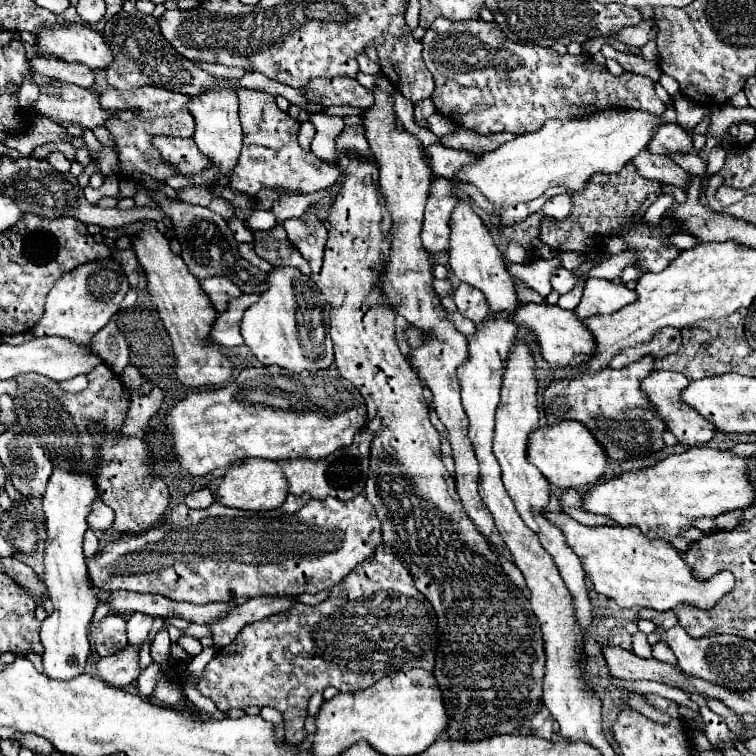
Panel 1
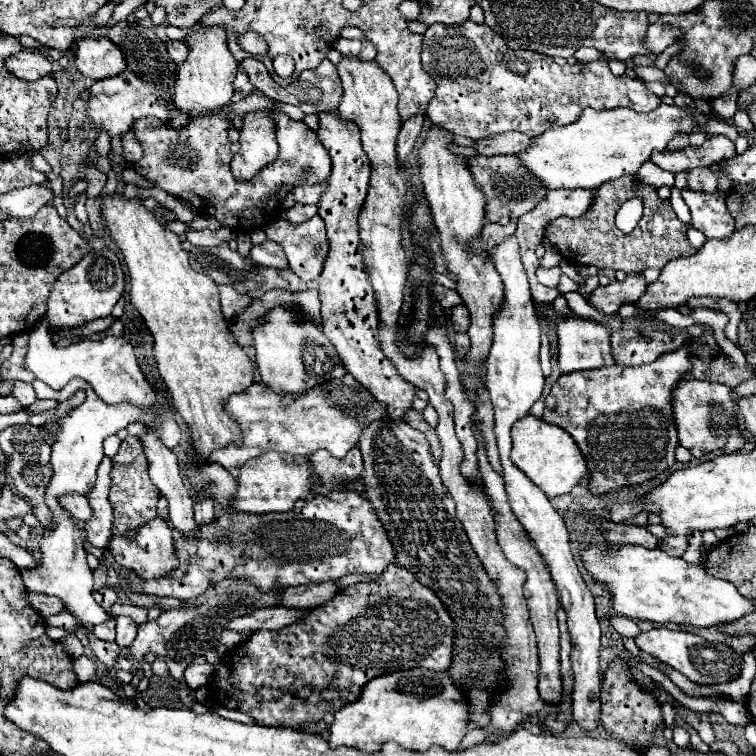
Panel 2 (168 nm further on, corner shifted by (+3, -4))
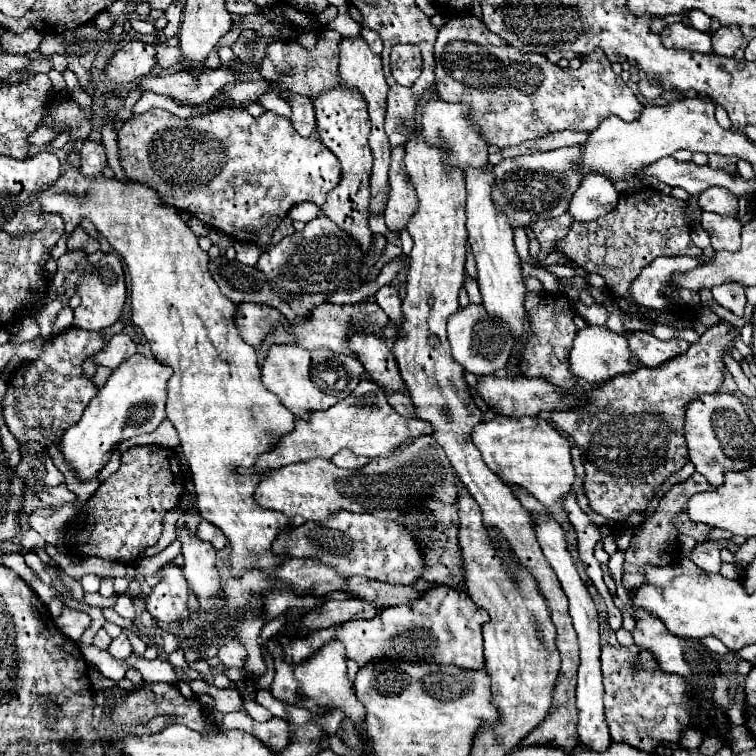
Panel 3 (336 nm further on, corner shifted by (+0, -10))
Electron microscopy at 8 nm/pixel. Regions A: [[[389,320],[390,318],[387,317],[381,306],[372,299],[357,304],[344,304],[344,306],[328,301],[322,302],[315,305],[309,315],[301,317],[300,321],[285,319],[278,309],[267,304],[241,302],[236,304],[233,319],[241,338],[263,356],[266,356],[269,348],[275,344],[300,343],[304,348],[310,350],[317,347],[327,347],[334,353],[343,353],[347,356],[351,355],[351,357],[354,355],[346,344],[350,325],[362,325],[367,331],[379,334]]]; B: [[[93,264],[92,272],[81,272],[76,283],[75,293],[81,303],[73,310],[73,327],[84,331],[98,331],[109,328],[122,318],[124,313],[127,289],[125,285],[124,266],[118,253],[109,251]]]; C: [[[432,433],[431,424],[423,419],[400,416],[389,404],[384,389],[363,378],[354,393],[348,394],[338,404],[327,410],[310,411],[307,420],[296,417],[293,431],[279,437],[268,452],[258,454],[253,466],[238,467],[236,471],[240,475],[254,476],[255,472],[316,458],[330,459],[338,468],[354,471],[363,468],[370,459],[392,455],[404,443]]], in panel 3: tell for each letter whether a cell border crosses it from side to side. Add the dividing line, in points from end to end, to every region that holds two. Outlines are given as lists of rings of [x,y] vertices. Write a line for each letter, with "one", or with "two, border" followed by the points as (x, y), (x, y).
A: two, border (289, 320), (284, 325), (277, 325), (260, 342), (258, 349)
B: one
C: two, border (329, 458), (339, 450), (347, 448), (356, 455), (365, 455), (369, 459)

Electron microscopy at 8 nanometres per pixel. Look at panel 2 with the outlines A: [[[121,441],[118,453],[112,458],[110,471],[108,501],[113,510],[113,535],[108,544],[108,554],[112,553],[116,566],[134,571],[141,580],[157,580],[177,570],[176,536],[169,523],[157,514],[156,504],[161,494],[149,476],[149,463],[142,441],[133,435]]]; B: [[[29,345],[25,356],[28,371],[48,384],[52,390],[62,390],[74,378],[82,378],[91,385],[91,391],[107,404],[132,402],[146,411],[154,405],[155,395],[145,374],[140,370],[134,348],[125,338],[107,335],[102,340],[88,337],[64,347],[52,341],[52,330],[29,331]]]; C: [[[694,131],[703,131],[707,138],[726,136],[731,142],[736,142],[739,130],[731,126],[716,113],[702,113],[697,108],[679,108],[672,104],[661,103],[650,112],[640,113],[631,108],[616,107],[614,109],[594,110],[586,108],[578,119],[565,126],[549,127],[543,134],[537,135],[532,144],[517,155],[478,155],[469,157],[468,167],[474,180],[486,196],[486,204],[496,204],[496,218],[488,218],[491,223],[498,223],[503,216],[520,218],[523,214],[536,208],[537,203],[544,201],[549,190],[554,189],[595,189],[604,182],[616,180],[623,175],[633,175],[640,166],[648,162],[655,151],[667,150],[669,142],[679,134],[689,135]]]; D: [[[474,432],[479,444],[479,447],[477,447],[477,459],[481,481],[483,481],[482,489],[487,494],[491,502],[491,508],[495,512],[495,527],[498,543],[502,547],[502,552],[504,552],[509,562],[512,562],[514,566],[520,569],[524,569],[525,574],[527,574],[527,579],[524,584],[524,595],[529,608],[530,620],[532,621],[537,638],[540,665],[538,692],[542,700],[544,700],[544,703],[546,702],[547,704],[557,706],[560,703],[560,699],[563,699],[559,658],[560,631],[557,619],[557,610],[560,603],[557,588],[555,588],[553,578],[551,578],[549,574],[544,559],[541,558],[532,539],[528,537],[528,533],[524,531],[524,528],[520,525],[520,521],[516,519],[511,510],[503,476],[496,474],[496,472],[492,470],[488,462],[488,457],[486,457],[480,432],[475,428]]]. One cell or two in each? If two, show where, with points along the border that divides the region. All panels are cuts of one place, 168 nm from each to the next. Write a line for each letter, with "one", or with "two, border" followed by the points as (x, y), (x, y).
A: two, border (158, 517), (154, 517), (142, 525), (132, 538), (123, 534), (113, 535)
B: one
C: two, border (520, 156), (521, 164), (548, 191)
D: one

